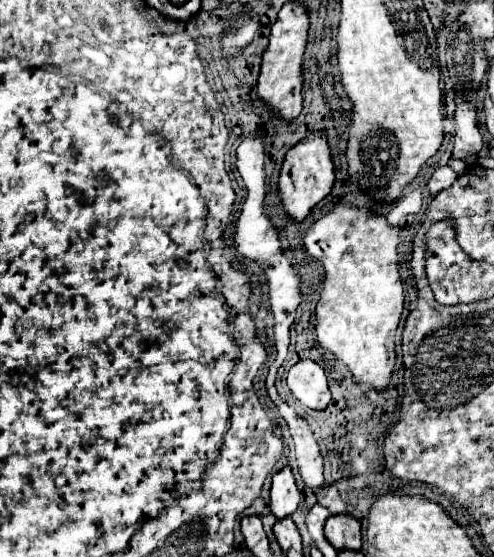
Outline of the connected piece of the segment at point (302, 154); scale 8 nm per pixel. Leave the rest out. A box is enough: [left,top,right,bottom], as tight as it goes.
[278,131,336,221]

